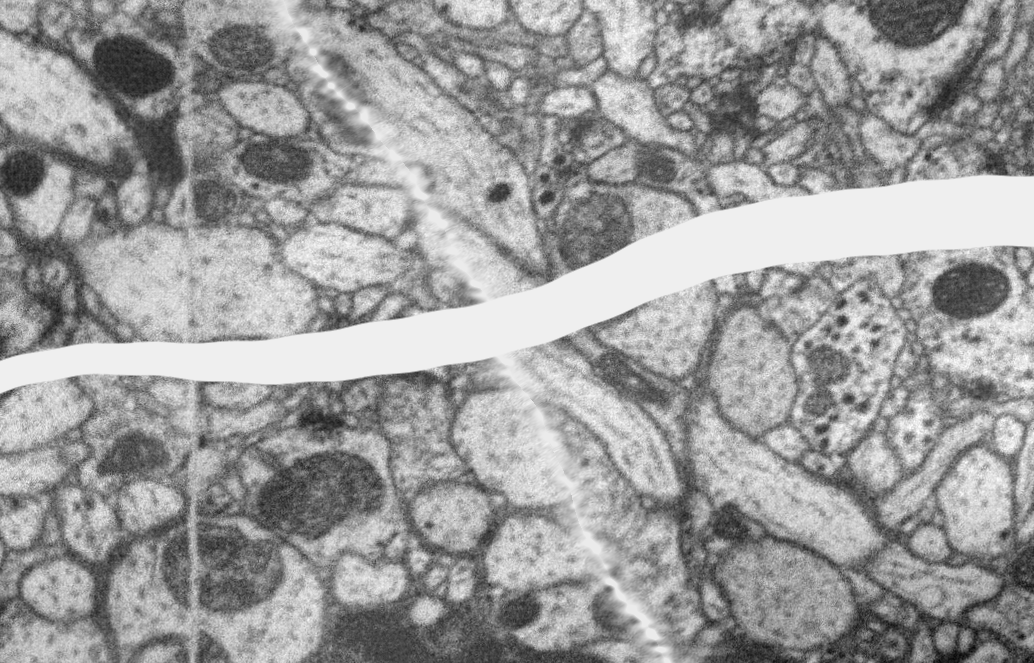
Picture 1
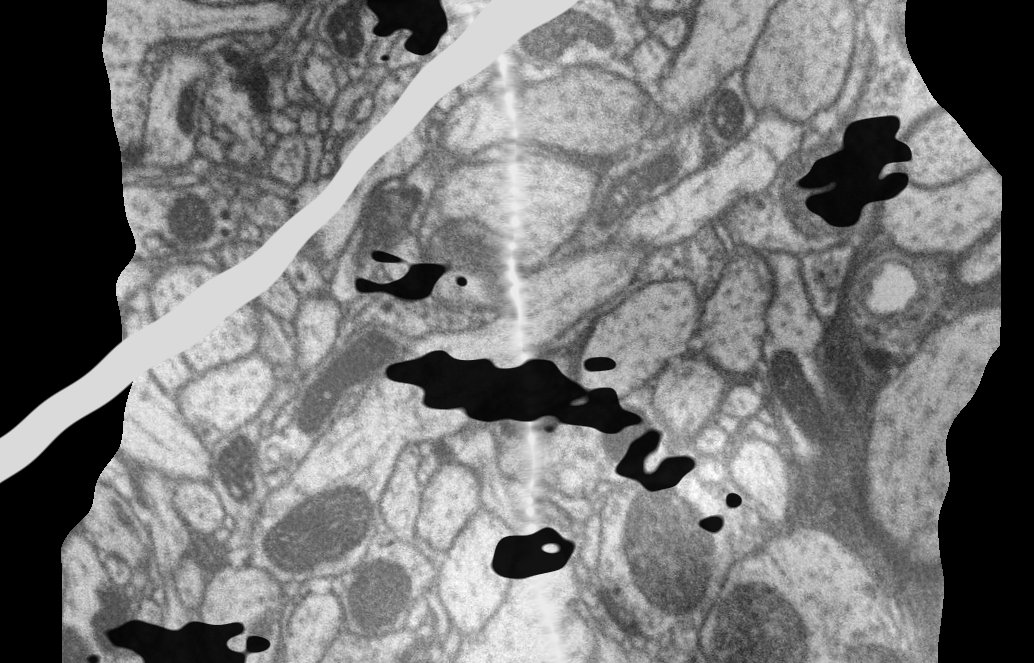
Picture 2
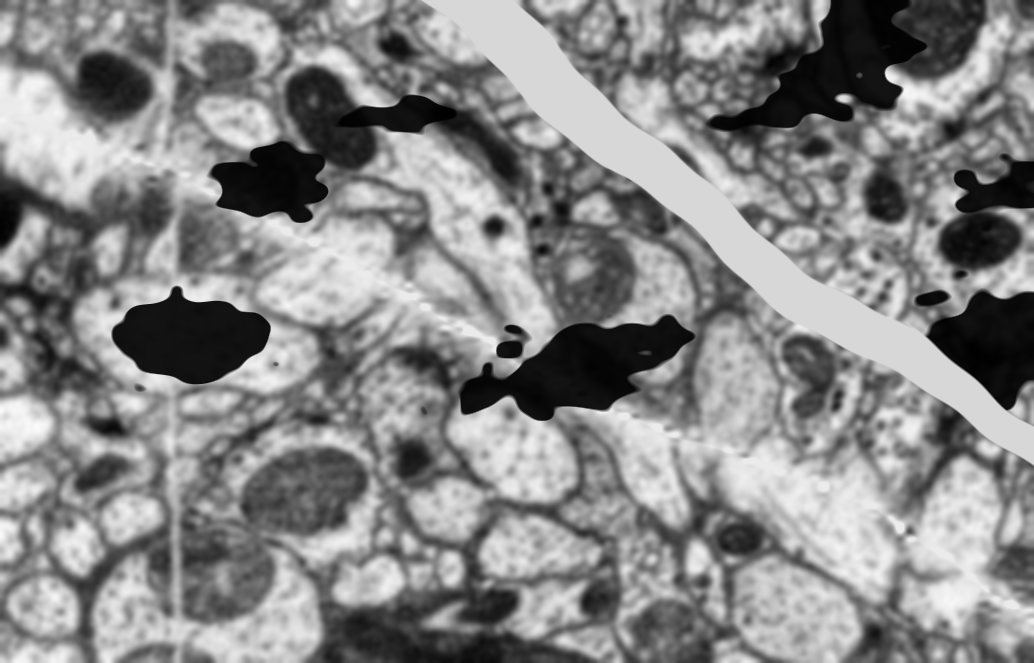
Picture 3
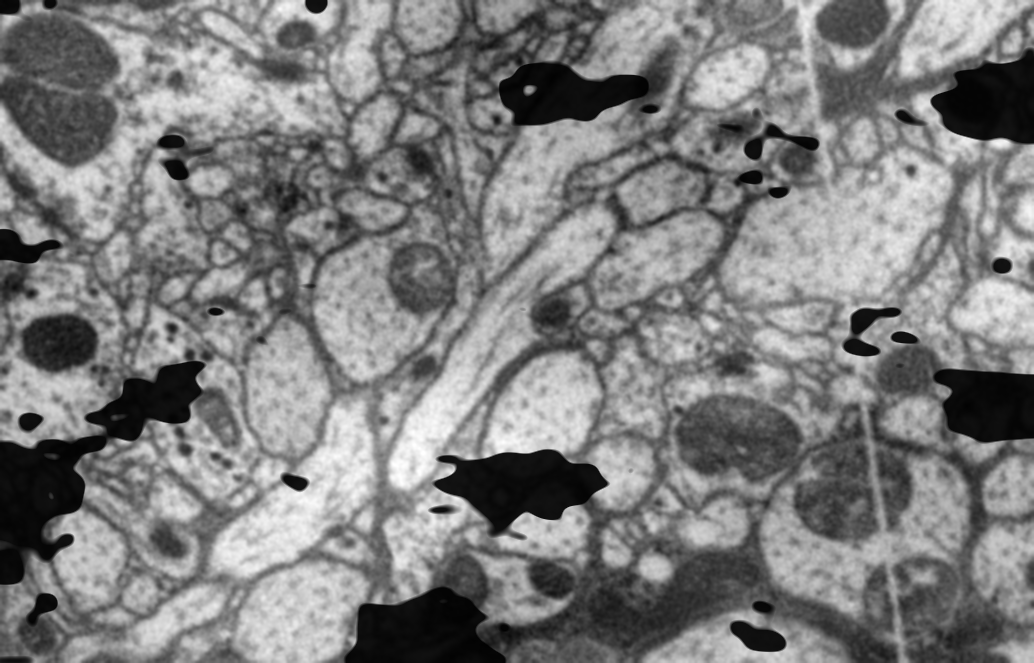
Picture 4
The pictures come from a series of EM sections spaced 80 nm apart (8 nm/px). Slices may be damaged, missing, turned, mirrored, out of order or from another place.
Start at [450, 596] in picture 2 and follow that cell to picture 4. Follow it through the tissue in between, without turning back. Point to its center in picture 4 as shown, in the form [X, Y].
[663, 255]

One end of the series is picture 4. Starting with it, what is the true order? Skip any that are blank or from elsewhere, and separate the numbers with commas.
4, 1, 3, 2

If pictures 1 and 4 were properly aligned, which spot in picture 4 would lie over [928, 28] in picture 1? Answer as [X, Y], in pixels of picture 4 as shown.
[58, 143]

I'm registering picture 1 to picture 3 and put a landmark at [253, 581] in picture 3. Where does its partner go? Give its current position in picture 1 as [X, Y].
[267, 577]

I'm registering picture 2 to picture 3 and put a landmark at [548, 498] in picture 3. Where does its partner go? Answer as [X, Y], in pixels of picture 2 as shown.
[685, 312]

